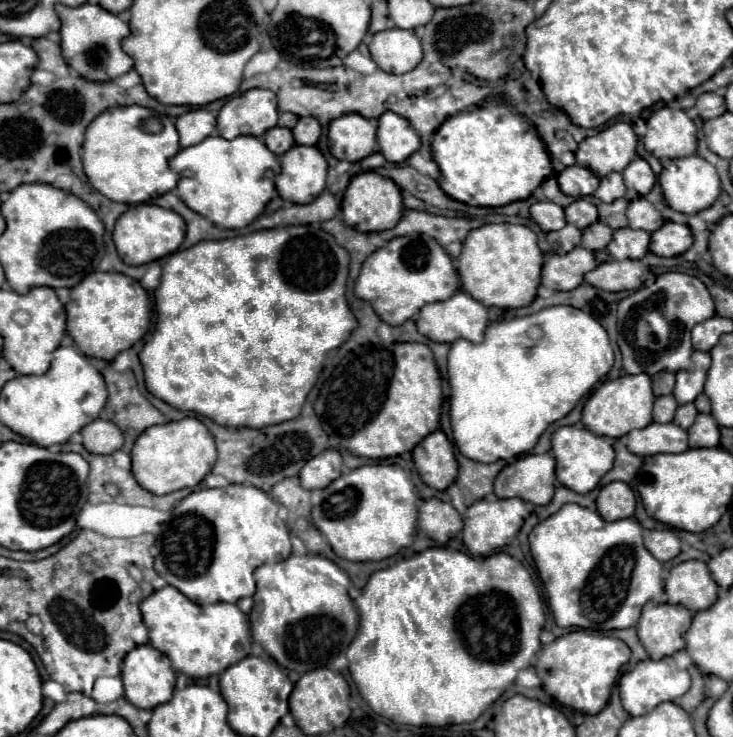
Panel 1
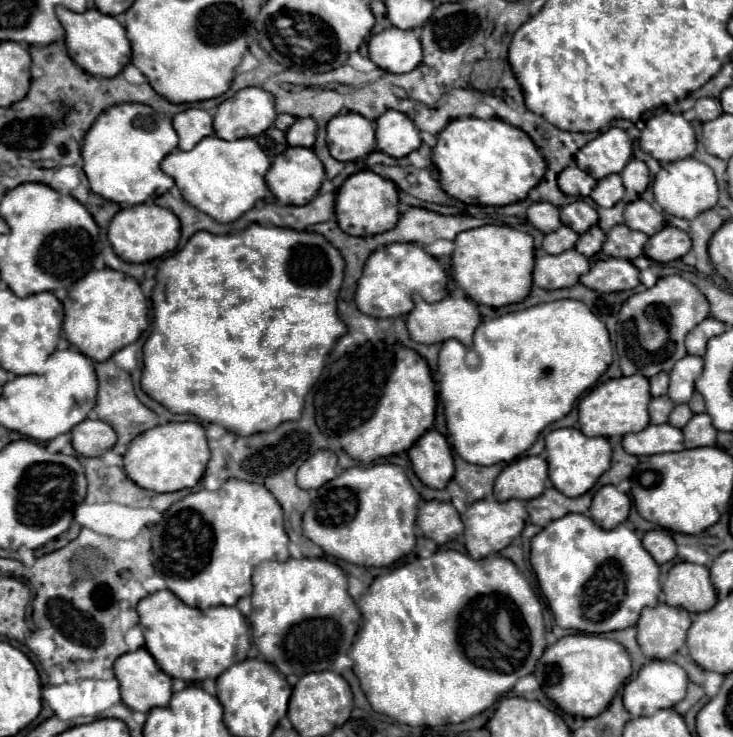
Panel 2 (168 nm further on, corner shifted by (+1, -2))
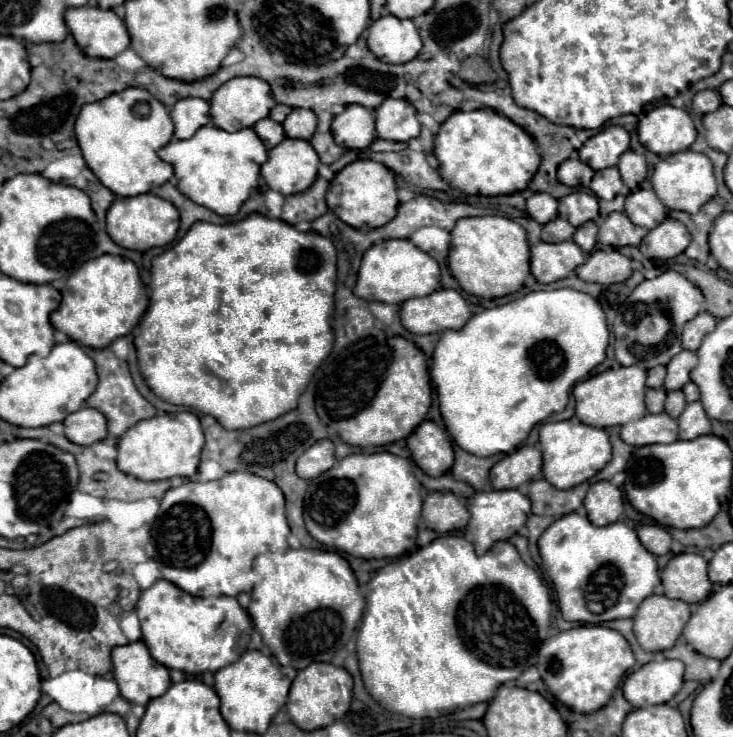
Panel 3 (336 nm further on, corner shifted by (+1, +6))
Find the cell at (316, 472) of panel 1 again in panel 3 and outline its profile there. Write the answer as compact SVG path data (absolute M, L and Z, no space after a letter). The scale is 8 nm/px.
M318 440L296 460L296 474L304 480L312 480L334 466L334 444L330 440Z

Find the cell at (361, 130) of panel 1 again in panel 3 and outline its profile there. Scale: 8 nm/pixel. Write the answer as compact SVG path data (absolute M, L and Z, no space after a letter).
M350 104L334 116L332 120L332 136L334 142L344 148L362 150L372 144L376 138L374 130L374 112L368 108L362 108L360 104Z

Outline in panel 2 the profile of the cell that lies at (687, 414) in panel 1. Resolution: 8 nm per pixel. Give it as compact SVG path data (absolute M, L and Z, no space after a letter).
M678 404L674 410L672 410L672 414L670 414L670 424L674 424L676 428L684 428L686 426L686 422L690 420L690 416L692 416L692 412L690 412L690 408L688 408L688 404Z

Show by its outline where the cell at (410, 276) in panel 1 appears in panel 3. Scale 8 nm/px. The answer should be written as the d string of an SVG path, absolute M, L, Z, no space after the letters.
M384 240L380 244L370 246L364 252L354 294L368 302L402 304L414 296L428 296L438 288L440 288L440 266L430 254L422 252L420 248L414 248L410 240Z

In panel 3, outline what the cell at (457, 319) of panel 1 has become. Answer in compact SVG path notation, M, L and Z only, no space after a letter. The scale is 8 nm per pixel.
M440 288L424 298L410 298L400 306L402 326L412 334L438 334L442 330L462 328L462 324L466 324L470 316L472 316L470 304L456 290L446 290L446 288Z

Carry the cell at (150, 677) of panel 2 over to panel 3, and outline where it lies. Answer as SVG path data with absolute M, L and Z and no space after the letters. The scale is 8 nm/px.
M144 642L116 646L112 650L112 662L120 694L132 704L146 706L154 696L162 696L172 684L168 668L150 656Z

